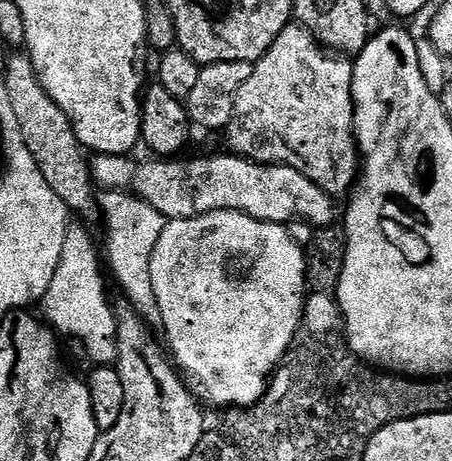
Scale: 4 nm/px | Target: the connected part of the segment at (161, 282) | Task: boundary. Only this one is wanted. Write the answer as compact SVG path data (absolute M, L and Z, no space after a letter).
M235 210L169 219L152 252L151 276L173 361L202 385L208 401L221 408L255 406L294 345L308 297L306 256L289 229L281 222L256 220Z

